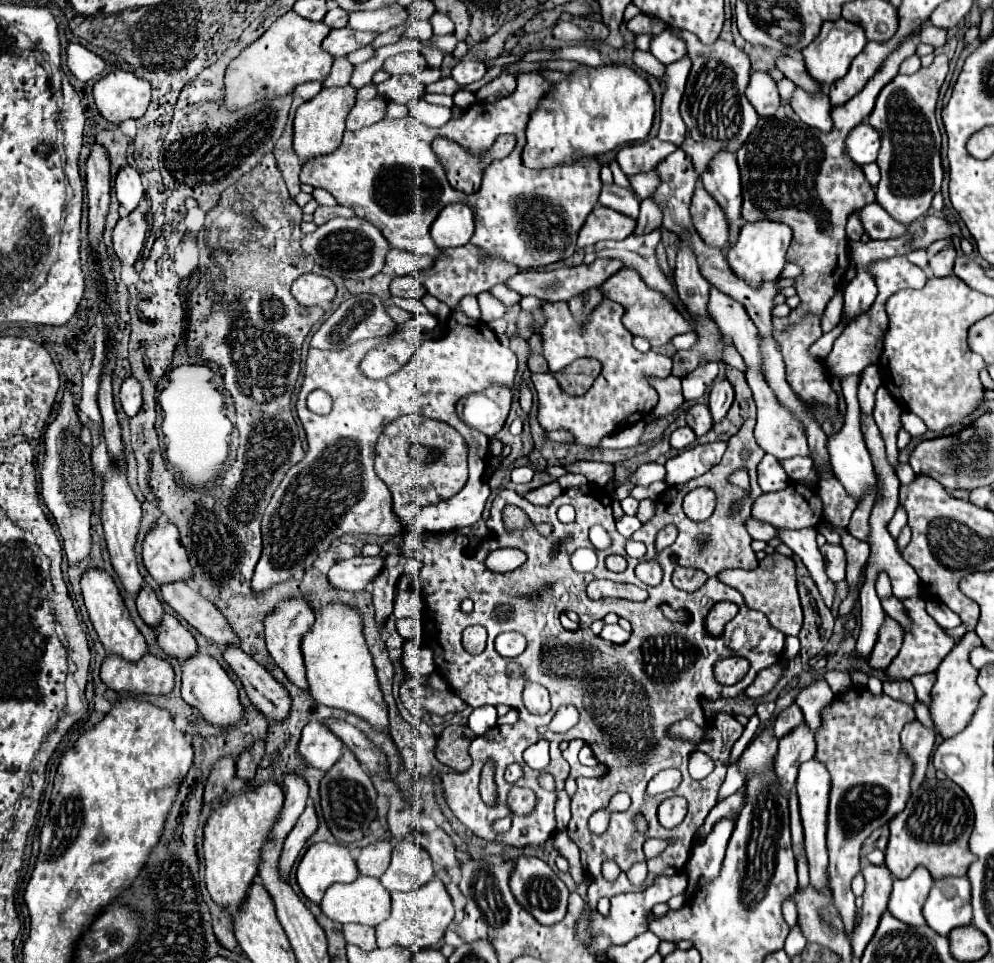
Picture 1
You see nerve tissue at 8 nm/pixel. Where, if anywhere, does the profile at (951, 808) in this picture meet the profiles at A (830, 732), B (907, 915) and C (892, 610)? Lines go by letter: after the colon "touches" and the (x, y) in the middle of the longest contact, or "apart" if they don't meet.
A: touches (903, 808)
B: touches (913, 870)
C: apart

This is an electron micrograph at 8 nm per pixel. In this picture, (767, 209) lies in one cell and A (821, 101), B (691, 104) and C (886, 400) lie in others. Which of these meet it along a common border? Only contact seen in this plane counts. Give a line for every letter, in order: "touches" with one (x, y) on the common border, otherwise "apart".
A: touches (816, 128)
B: touches (748, 136)
C: apart

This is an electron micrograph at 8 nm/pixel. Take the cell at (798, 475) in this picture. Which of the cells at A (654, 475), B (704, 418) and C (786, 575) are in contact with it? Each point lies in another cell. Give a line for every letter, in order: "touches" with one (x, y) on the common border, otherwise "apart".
A: apart
B: apart
C: apart

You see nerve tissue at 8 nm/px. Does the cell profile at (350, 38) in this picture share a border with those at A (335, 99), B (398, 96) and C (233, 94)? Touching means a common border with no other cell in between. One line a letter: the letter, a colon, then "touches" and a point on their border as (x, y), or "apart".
A: apart
B: apart
C: touches (325, 50)

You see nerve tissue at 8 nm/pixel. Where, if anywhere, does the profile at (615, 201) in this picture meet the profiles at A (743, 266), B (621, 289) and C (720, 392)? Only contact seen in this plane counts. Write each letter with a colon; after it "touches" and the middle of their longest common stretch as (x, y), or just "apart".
A: apart
B: apart
C: apart

